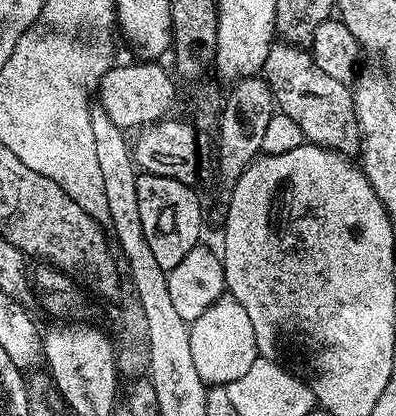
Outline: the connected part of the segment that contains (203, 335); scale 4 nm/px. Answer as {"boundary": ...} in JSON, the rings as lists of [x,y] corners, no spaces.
{"boundary":[[[229,294],[216,299],[189,327],[192,360],[207,386],[227,386],[242,379],[260,357],[248,312]]]}

